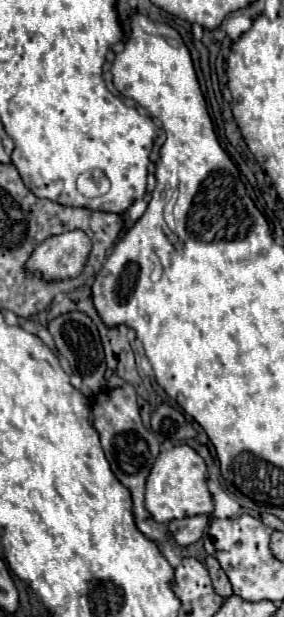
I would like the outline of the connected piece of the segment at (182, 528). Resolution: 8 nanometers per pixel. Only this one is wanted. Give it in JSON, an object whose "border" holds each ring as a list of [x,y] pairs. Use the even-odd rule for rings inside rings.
{"border":[[[191,516],[191,518],[181,518],[181,520],[171,520],[169,532],[177,540],[179,546],[191,546],[203,536],[207,524],[209,524],[207,516]]]}

